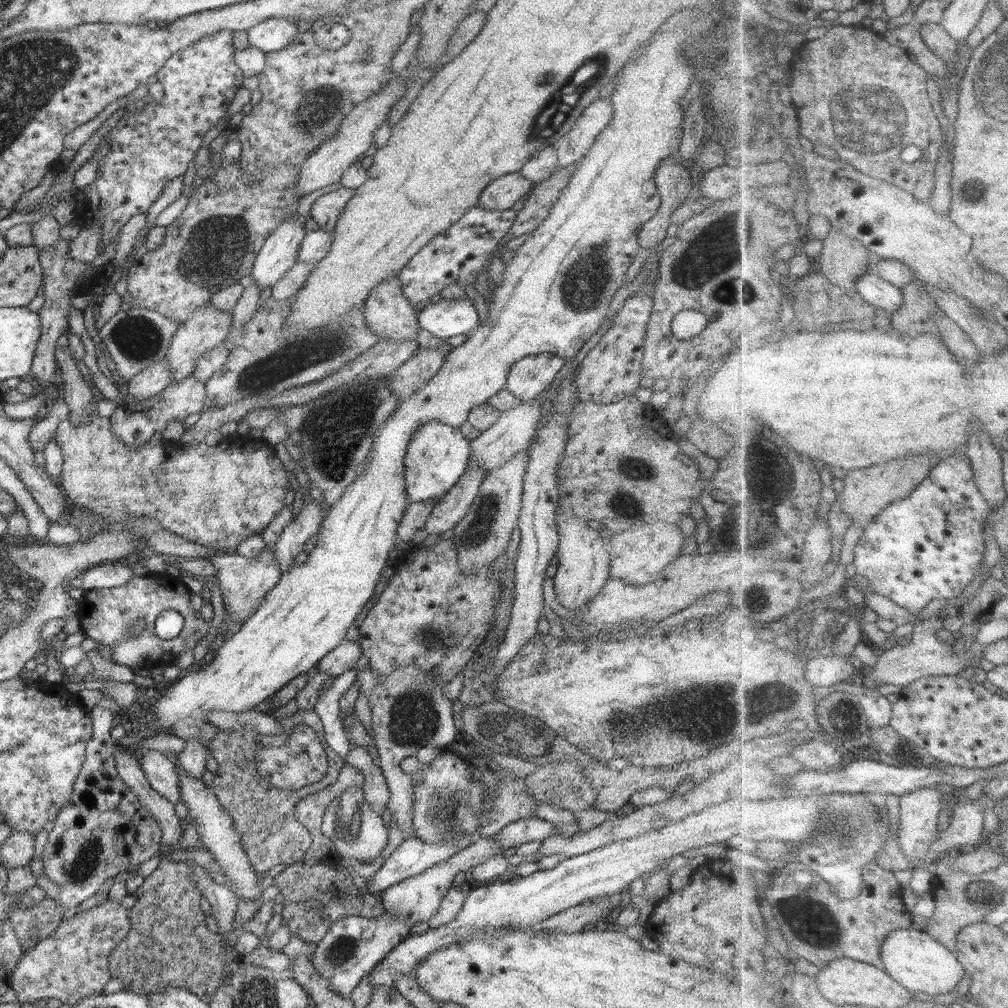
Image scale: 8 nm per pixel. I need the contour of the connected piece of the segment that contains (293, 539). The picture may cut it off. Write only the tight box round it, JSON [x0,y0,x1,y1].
[272,499,322,574]

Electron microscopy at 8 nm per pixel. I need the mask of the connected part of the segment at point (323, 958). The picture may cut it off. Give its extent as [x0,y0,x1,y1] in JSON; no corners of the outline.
[311,913,410,998]

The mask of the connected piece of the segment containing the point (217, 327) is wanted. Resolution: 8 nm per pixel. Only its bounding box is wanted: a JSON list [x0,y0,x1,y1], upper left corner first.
[165,302,232,383]

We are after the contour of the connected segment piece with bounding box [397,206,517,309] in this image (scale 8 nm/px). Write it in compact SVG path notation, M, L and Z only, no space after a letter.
M480 206L469 208L458 222L435 236L415 254L401 272L397 274L404 297L412 307L424 309L440 297L442 290L450 284L474 285L478 272L487 266L490 256L497 250L500 239L509 234L517 212L508 210L486 210Z

